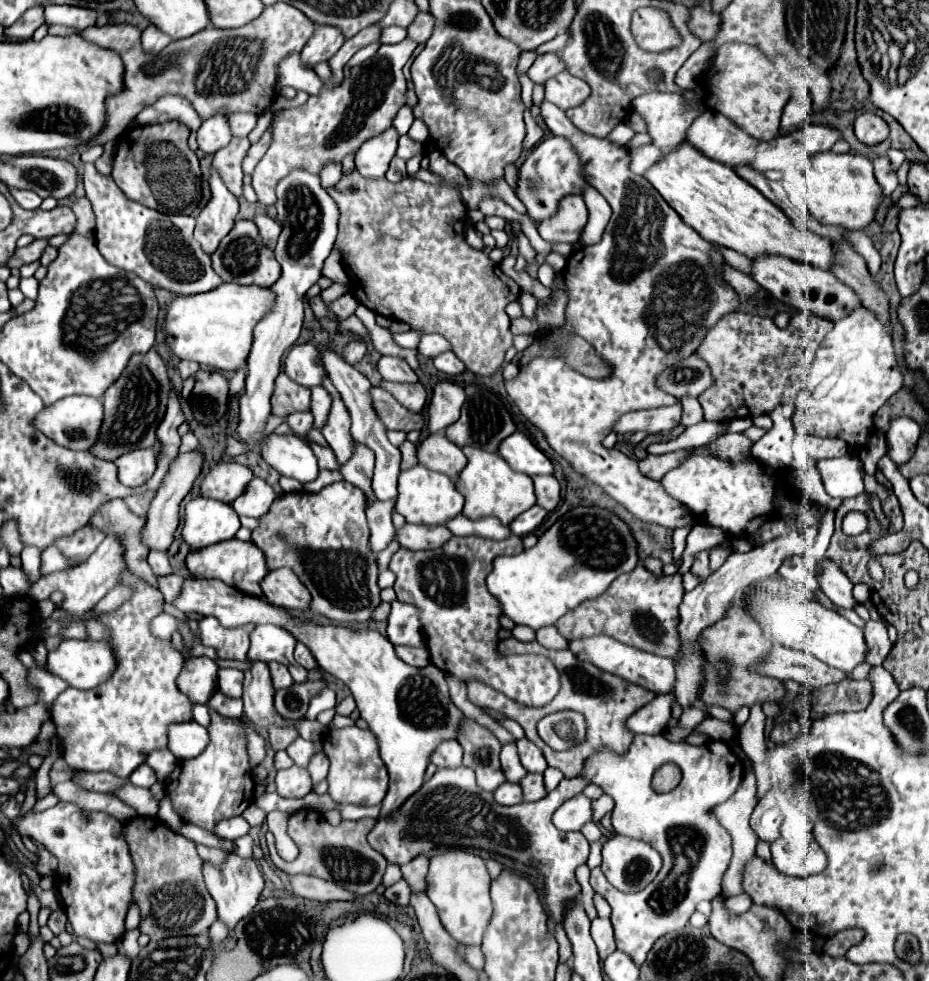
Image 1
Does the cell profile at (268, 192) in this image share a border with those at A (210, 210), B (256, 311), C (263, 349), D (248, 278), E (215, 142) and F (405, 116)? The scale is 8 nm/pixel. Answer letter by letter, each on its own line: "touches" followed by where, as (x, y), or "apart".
A: apart
B: apart
C: touches (287, 175)
D: apart
E: apart
F: touches (396, 114)

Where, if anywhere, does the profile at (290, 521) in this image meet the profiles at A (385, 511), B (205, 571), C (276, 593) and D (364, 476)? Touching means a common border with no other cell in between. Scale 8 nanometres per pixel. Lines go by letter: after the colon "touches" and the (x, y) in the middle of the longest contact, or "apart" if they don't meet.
A: touches (369, 531)
B: touches (262, 553)
C: touches (298, 579)
D: touches (357, 488)

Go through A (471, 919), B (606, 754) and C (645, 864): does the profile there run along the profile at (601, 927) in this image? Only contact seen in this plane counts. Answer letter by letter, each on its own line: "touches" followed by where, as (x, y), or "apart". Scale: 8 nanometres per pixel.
A: apart
B: touches (613, 933)
C: apart

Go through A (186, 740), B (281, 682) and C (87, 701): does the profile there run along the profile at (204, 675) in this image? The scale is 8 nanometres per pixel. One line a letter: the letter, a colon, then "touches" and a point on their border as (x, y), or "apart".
A: apart
B: apart
C: touches (180, 688)

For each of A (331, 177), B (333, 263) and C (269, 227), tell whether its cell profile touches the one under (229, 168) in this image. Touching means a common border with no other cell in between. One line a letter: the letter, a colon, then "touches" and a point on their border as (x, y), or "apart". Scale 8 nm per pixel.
A: apart
B: apart
C: apart

